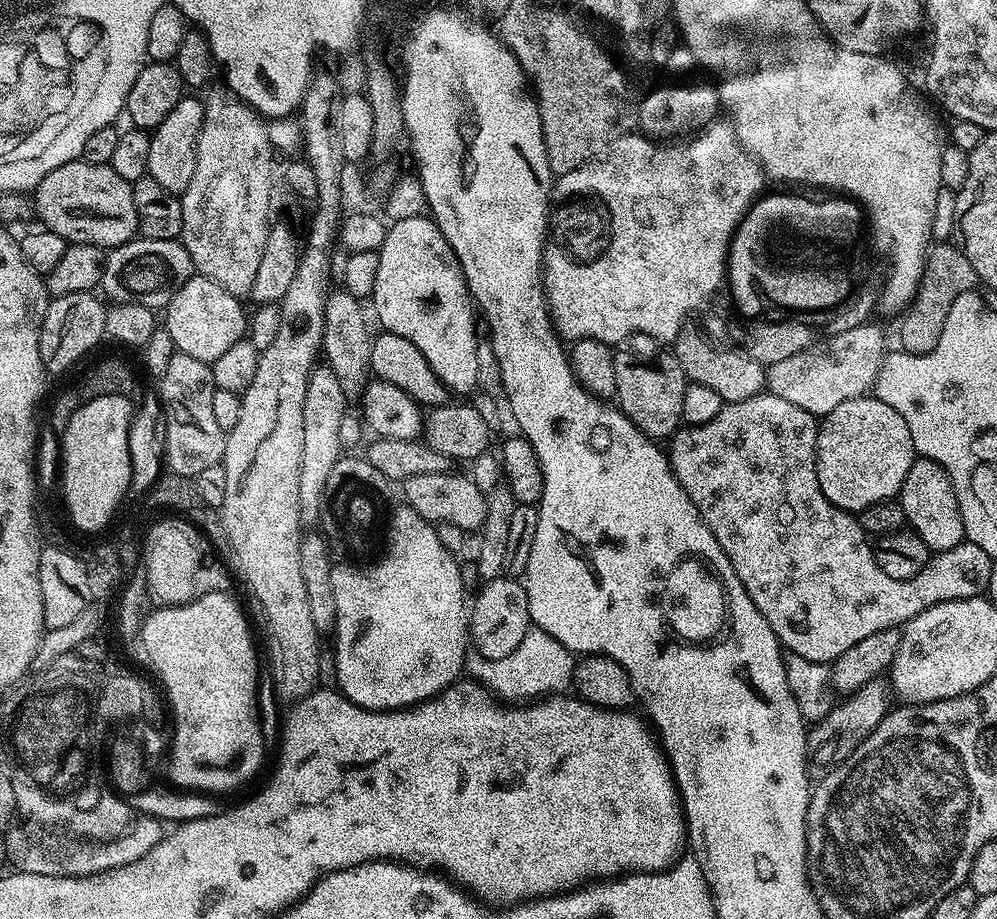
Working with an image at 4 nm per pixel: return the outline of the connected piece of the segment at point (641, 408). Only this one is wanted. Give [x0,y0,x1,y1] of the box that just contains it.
[614,352,689,442]

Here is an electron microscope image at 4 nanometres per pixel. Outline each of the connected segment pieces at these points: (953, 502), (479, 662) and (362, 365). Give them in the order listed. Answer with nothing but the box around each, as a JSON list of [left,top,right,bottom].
[[898,458,965,553],[466,626,574,702],[322,291,373,398]]

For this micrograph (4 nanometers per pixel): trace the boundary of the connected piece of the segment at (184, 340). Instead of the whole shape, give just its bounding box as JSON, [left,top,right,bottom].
[162,274,249,365]

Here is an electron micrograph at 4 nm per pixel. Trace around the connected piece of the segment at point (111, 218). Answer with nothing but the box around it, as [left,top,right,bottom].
[34,160,140,250]

